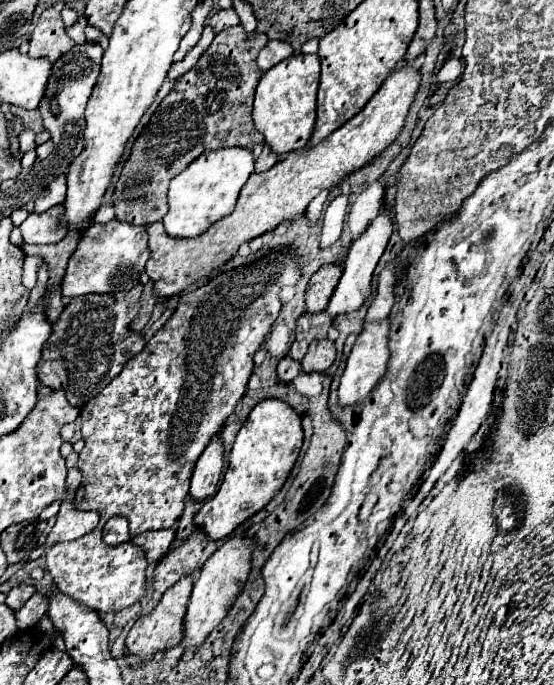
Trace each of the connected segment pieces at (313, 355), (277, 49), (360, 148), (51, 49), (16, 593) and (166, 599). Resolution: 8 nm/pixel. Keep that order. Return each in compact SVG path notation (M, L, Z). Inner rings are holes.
M320 339L308 347L306 357L302 359L302 371L304 373L312 373L312 371L322 373L334 363L334 357L336 357L334 343L330 339Z
M270 41L258 55L258 67L262 71L268 71L272 65L278 65L282 59L288 59L292 55L292 45L284 41Z
M414 63L402 65L392 75L388 75L364 111L328 135L322 143L310 149L288 153L286 161L276 163L266 173L252 173L240 191L236 209L226 219L208 229L208 233L192 239L172 239L166 235L162 221L148 225L146 233L150 235L152 257L146 263L146 273L154 281L154 297L158 301L168 301L176 295L182 295L192 285L204 283L204 279L208 279L216 269L220 269L238 253L242 243L274 231L282 223L292 223L306 211L308 203L320 191L340 185L348 175L380 157L382 151L400 135L408 109L420 87L420 77L420 69L416 69Z
M60 5L46 9L40 15L40 21L30 39L30 57L46 57L48 61L56 61L60 55L68 53L76 43L66 34L64 21L60 17Z
M20 583L18 587L14 587L10 593L8 593L8 597L6 597L6 605L12 609L12 611L18 611L32 595L36 593L36 589L32 587L32 585L24 585L24 583Z
M188 575L164 593L164 597L160 599L160 603L156 605L154 611L138 617L138 621L132 625L132 629L126 637L128 653L136 655L140 663L146 663L156 653L164 653L164 651L176 647L182 639L182 633L184 633L184 615L186 615L186 605L188 605L190 593L192 593L192 577Z

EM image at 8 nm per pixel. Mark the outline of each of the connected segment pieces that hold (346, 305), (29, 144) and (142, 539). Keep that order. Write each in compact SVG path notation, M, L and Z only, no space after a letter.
M382 207L382 209L378 211L378 217L366 227L366 231L364 231L364 233L352 243L352 247L348 249L348 255L346 255L346 259L344 259L342 279L340 279L340 283L338 283L338 287L336 287L330 303L328 303L328 307L326 307L326 313L328 313L330 317L336 317L336 315L340 315L340 313L350 313L350 311L358 309L358 307L366 301L366 297L368 297L370 291L372 291L372 287L370 287L372 273L374 273L374 269L376 269L376 265L378 265L378 259L382 257L382 253L384 253L384 249L386 249L386 245L388 245L388 241L390 241L392 231L394 231L394 223L392 223L390 211L388 211L386 207Z
M24 129L20 135L18 135L18 141L20 141L20 151L26 153L30 149L36 149L36 143L34 143L34 131L32 129Z
M164 529L164 531L148 531L144 535L138 535L134 539L134 543L138 543L144 551L146 551L146 559L152 563L158 563L168 549L174 543L174 529Z

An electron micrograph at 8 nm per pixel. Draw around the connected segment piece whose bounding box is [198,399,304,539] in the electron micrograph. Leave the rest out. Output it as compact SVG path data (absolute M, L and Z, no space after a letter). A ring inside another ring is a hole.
M264 399L252 409L240 433L236 435L232 453L228 457L228 469L222 477L218 493L204 501L198 513L202 529L210 539L222 539L230 535L278 495L298 459L302 441L302 417L288 403L280 399Z

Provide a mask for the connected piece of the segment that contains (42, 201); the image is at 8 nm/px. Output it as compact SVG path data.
M60 175L60 177L56 177L56 179L42 191L42 195L36 199L34 213L44 213L44 211L48 211L48 209L54 207L54 205L64 203L64 195L66 195L66 177Z

